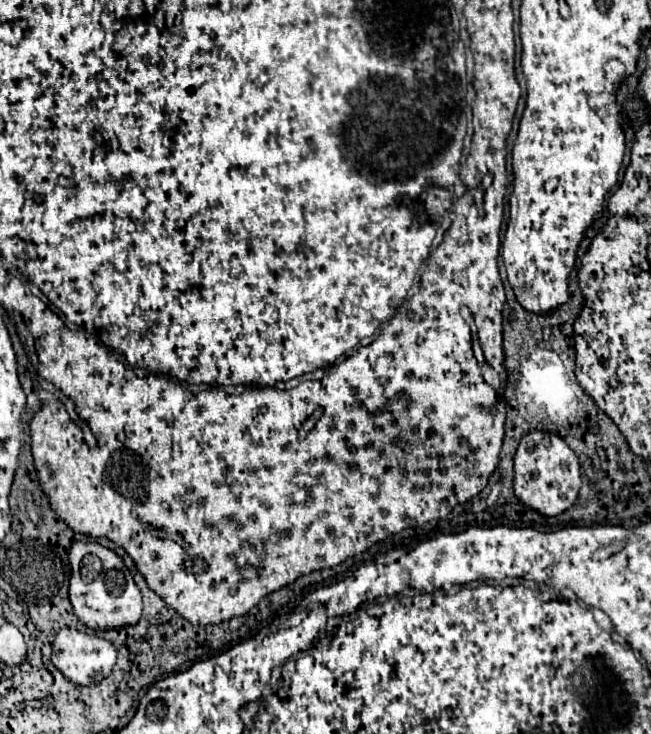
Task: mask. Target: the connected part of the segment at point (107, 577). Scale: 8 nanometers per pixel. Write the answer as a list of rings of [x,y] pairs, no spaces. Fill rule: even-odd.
[[[74,542],[70,548],[70,566],[72,566],[70,602],[72,602],[76,616],[86,626],[90,626],[94,630],[108,630],[108,628],[120,628],[120,626],[136,624],[140,620],[142,594],[140,594],[138,586],[134,584],[130,570],[124,566],[122,558],[114,550],[110,550],[98,542]],[[86,554],[96,554],[104,564],[100,578],[96,578],[94,582],[84,582],[80,576],[80,562]]]

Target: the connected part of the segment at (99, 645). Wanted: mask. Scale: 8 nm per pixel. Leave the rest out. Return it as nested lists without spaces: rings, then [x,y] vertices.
[[[60,628],[54,634],[54,642],[52,642],[52,664],[74,684],[80,686],[90,686],[90,684],[98,684],[104,678],[110,676],[114,664],[118,660],[118,650],[110,640],[104,640],[96,634],[86,634],[78,628]]]

